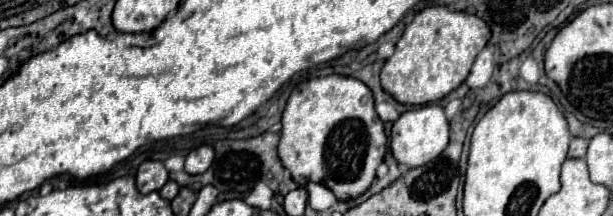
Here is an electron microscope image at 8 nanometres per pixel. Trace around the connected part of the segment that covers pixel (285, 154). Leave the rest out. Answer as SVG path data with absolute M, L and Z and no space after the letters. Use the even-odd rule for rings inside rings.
M331 74L301 82L291 92L285 104L281 124L283 130L279 140L279 158L299 186L305 186L309 182L321 182L335 192L337 200L347 200L363 194L375 180L375 170L385 156L387 136L383 130L383 122L373 108L373 92L361 80Z

